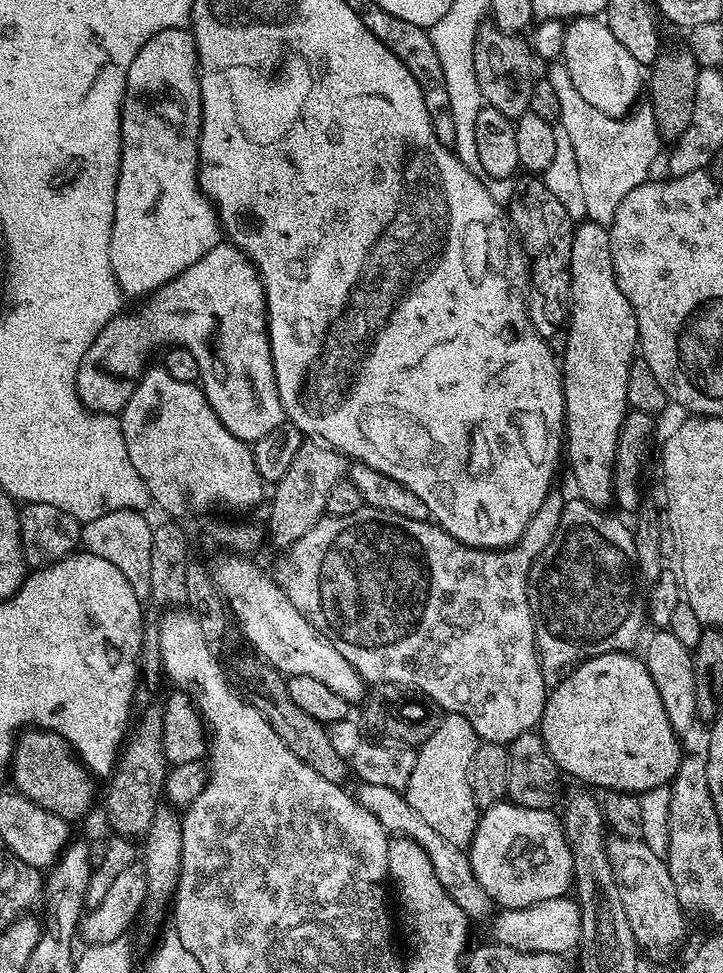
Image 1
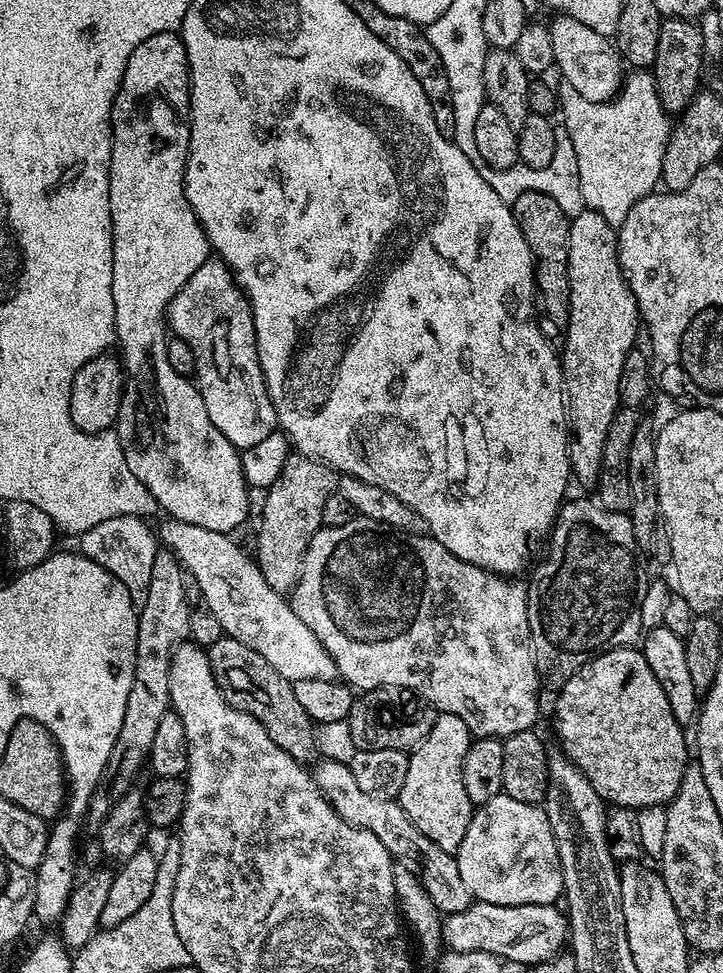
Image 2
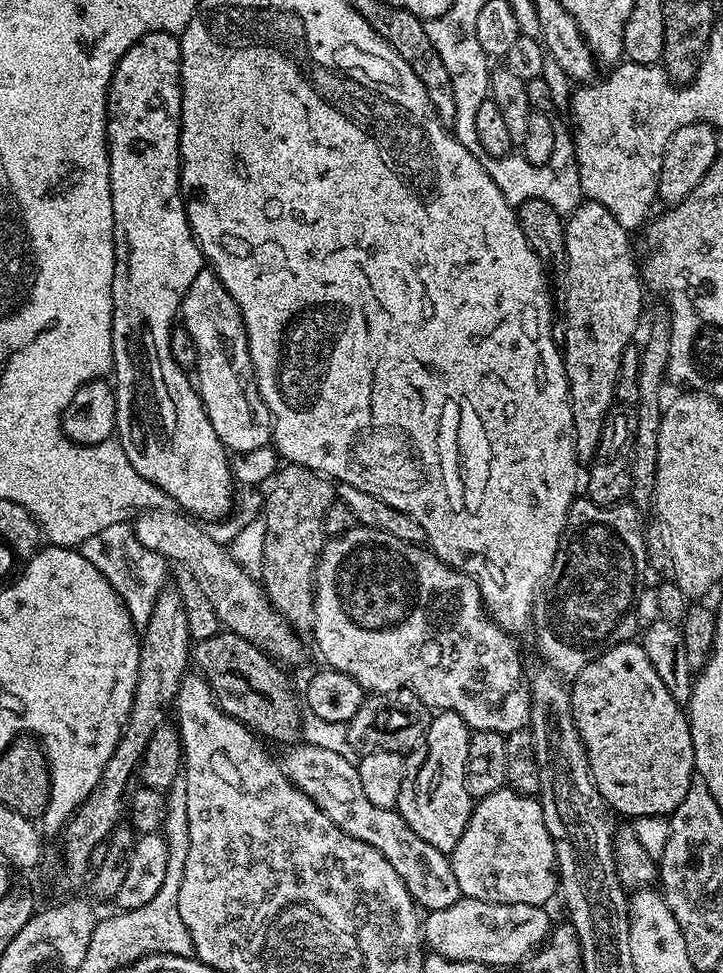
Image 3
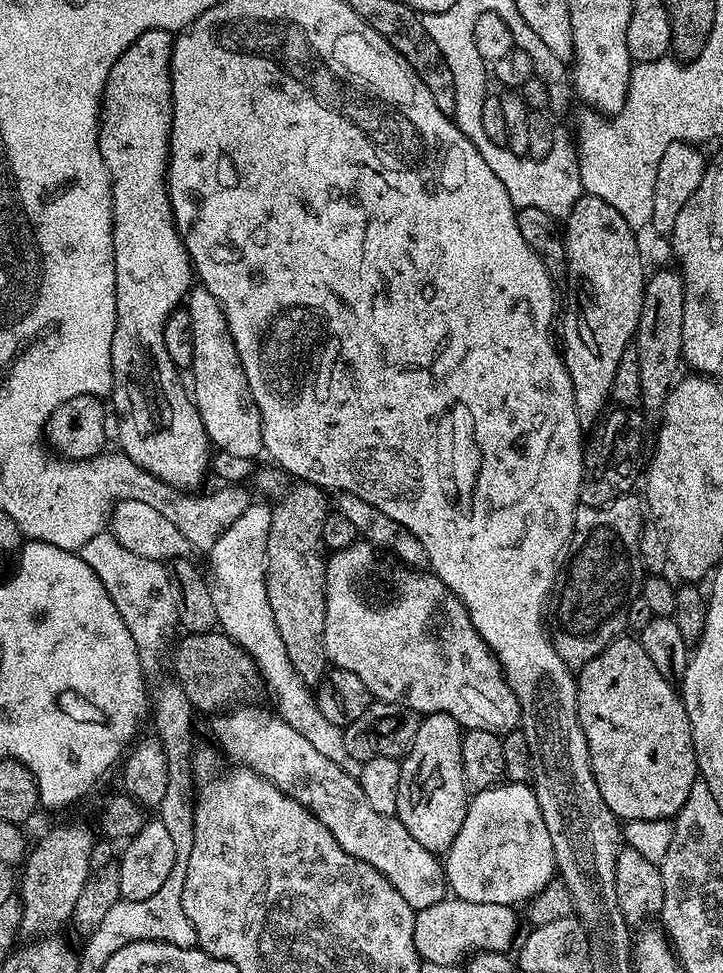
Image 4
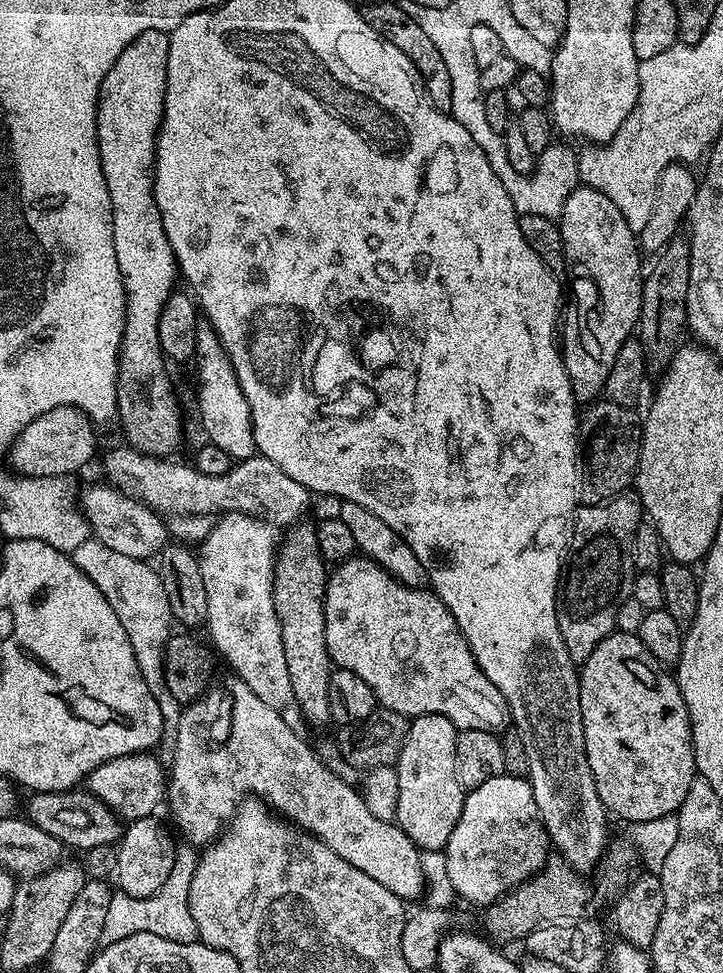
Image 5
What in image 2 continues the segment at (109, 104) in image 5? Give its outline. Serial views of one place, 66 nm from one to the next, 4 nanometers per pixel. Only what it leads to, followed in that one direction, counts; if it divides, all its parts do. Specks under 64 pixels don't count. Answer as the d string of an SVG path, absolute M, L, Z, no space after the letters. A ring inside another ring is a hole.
M154 32L152 36L141 40L138 46L130 54L126 62L126 70L117 83L118 94L112 100L112 153L110 154L110 214L112 215L112 297L114 298L114 314L116 315L116 327L114 340L120 343L119 355L122 357L122 371L124 373L124 391L120 394L120 409L114 421L114 431L117 438L122 442L122 454L126 454L126 466L134 473L134 478L150 490L156 499L156 507L161 513L167 514L173 520L190 522L194 526L202 526L206 530L215 532L235 533L235 528L244 524L244 519L250 515L248 498L250 489L240 461L241 449L235 448L210 422L210 414L206 414L206 402L202 402L202 394L199 387L189 377L178 374L174 366L170 366L170 358L166 358L168 349L169 333L166 331L166 313L168 303L190 282L190 274L202 266L202 262L210 259L210 245L194 210L188 199L184 197L184 171L188 161L188 147L190 146L190 125L188 123L188 107L190 106L190 90L188 89L188 59L186 58L186 46L181 42L176 32Z

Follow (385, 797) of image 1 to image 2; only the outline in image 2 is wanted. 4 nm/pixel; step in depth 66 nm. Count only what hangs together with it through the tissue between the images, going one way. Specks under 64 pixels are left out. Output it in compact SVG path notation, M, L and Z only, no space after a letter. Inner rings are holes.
M321 759L314 768L314 779L320 787L320 793L334 806L342 819L359 828L370 830L382 846L386 846L388 853L394 858L405 856L418 869L418 875L426 894L430 894L430 902L434 902L442 914L461 912L474 903L474 897L470 890L466 890L466 882L458 874L458 862L455 855L443 852L426 834L422 834L410 822L410 818L402 810L402 806L395 799L376 796L373 792L362 790L354 782L354 774L347 764L334 762L333 760ZM320 764L320 765L319 765ZM416 864L417 865L416 865ZM420 867L420 868L419 868Z

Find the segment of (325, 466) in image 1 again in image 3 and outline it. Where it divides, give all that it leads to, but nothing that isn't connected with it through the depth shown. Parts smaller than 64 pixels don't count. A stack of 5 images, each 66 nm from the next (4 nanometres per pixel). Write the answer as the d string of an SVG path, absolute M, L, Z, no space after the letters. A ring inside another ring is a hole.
M285 463L277 471L268 490L262 509L266 542L262 550L258 580L264 595L276 613L288 623L289 629L297 634L308 634L311 633L314 622L316 563L326 539L322 518L326 518L326 510L330 510L332 501L337 499L338 488L319 472Z

